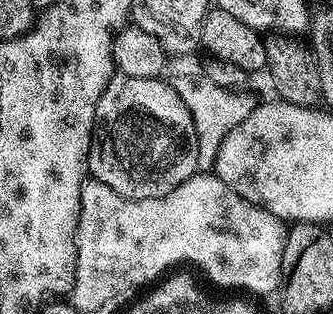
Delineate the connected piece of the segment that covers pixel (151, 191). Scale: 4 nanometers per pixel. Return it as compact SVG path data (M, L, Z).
M115 74L111 76L94 115L94 135L90 137L90 157L86 167L93 179L104 182L116 194L129 200L160 198L172 194L176 186L183 184L189 176L199 171L196 126L188 106L176 94L173 83L162 78L132 78Z

